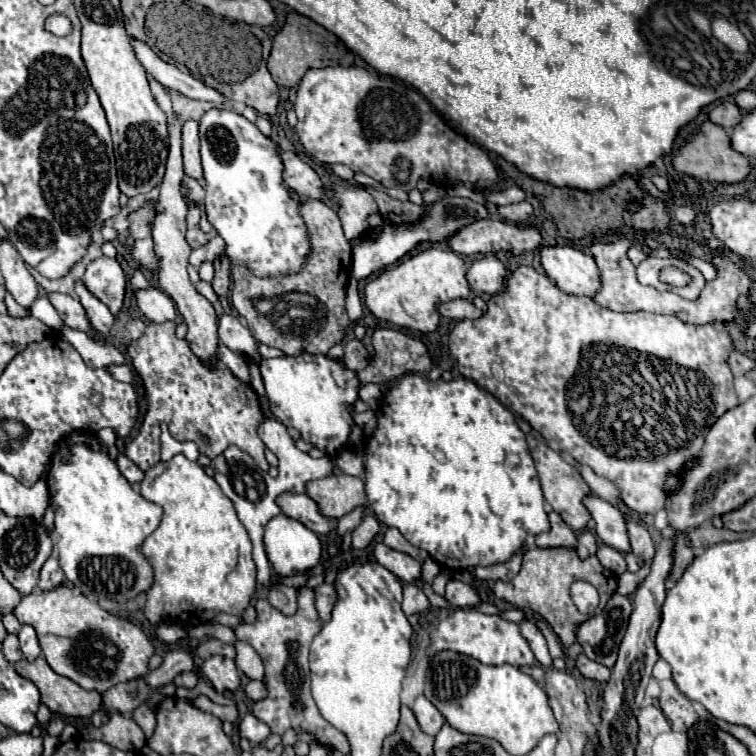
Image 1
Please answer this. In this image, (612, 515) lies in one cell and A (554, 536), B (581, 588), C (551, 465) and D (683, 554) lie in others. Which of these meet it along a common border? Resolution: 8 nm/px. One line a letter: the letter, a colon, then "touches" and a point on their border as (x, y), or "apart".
A: apart
B: apart
C: touches (586, 507)
D: apart

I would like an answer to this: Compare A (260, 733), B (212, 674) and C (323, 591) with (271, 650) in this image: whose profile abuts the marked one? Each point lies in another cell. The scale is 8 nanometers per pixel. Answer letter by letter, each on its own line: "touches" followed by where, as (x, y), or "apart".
A: touches (262, 721)
B: apart
C: touches (315, 607)

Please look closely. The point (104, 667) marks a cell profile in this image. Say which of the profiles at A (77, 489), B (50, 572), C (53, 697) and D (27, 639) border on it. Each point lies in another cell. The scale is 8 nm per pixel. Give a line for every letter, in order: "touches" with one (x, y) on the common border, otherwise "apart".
A: touches (88, 598)
B: touches (50, 589)
C: touches (68, 677)
D: touches (36, 635)

